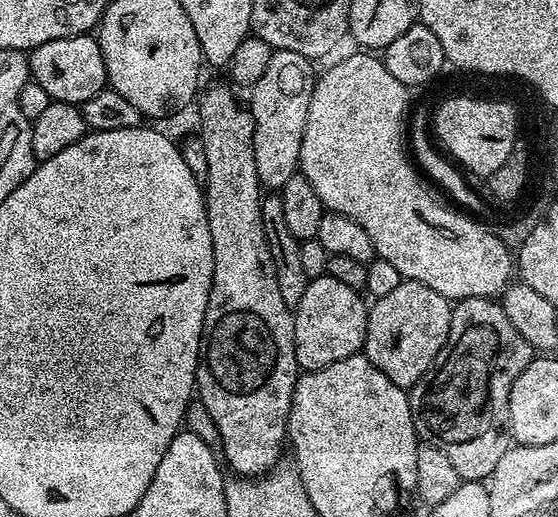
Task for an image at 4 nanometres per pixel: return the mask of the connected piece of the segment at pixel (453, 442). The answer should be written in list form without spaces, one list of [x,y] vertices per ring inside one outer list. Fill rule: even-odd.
[[[465,297],[452,306],[452,330],[447,343],[438,351],[432,368],[428,370],[426,386],[412,386],[408,393],[408,402],[412,412],[412,422],[416,428],[416,436],[427,439],[438,446],[454,463],[454,471],[464,481],[484,481],[498,467],[498,459],[502,459],[505,449],[510,445],[508,430],[508,404],[512,384],[522,375],[522,371],[534,359],[534,350],[526,339],[506,319],[503,304],[486,297]]]

